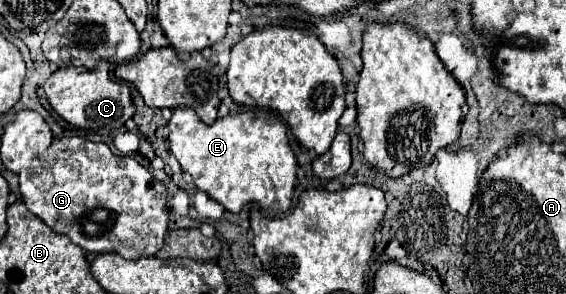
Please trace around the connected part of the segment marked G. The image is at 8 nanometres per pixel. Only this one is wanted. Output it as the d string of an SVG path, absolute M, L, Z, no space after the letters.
M83 137L53 139L49 149L39 151L27 167L16 173L23 203L39 219L43 219L55 233L67 235L75 245L91 253L119 253L125 259L153 257L167 235L169 209L167 189L133 157L115 155L105 143L93 143Z

